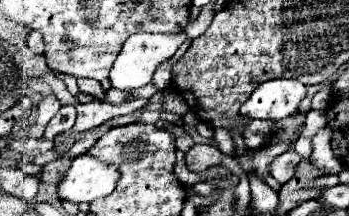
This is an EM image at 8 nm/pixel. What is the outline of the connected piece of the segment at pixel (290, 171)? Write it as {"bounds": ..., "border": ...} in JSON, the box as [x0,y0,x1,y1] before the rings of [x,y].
{"bounds":[270,151,300,183],"border":[[[294,151],[284,153],[284,155],[280,155],[280,157],[276,157],[276,159],[272,161],[272,165],[270,165],[270,175],[272,175],[278,183],[286,183],[286,181],[290,181],[290,179],[294,177],[294,167],[296,167],[298,161],[300,161],[300,157],[298,157]]]}

